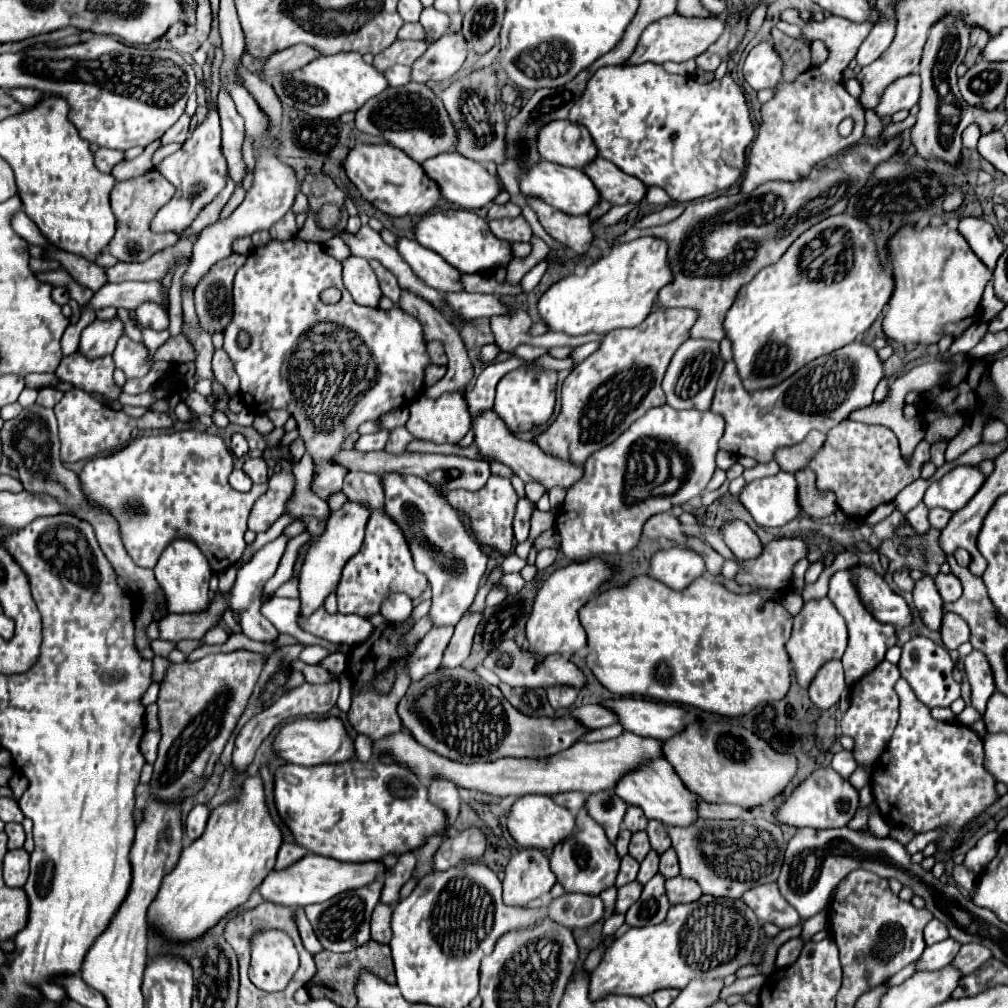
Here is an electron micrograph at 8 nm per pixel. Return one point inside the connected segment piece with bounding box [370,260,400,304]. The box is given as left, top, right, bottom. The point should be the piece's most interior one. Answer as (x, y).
(388, 283)

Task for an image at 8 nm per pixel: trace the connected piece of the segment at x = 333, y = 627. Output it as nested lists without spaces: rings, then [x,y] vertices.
[[[320,606],[314,616],[298,616],[298,626],[328,642],[350,646],[366,640],[374,630],[374,626],[368,620],[360,620],[360,616],[344,616],[340,612],[328,614],[324,606]]]

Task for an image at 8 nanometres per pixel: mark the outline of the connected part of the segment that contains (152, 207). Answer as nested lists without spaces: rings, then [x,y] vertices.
[[[150,170],[142,176],[114,184],[114,188],[110,192],[110,204],[112,204],[112,212],[116,216],[116,234],[114,234],[112,242],[108,244],[108,252],[116,260],[144,262],[152,254],[160,252],[162,248],[176,244],[178,238],[174,234],[156,234],[150,230],[150,220],[156,216],[158,208],[162,208],[172,198],[172,194],[174,194],[174,186],[168,180],[164,180],[164,176],[160,176],[160,172],[156,172],[156,170]]]

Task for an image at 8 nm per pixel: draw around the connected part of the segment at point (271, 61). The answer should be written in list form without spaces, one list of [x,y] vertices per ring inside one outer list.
[[[296,44],[296,46],[290,46],[286,50],[278,50],[264,64],[262,78],[268,80],[278,72],[292,72],[292,70],[316,60],[318,56],[322,56],[322,54],[316,52],[316,48],[312,48],[308,44]]]

